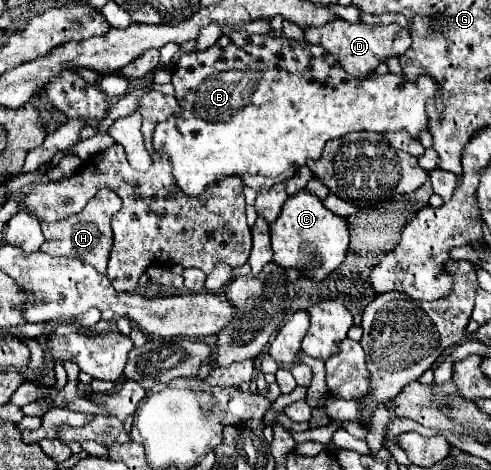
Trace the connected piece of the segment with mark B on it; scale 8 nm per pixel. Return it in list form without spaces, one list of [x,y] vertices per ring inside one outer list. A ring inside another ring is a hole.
[[[229,31],[225,35],[219,37],[219,41],[209,47],[207,51],[199,53],[183,53],[177,61],[177,69],[175,69],[175,97],[181,105],[181,115],[179,117],[169,117],[165,123],[159,123],[155,127],[155,135],[153,135],[153,145],[157,151],[169,155],[171,163],[173,163],[173,177],[177,181],[177,185],[187,193],[187,195],[199,195],[209,183],[215,183],[219,179],[225,179],[229,175],[237,175],[241,177],[243,185],[249,185],[255,191],[267,191],[271,185],[275,183],[283,183],[287,179],[293,177],[293,173],[305,165],[305,159],[319,159],[321,151],[325,147],[325,143],[329,139],[337,139],[343,137],[351,131],[377,131],[377,133],[389,133],[389,131],[407,131],[411,137],[419,137],[421,131],[429,129],[429,119],[427,119],[427,103],[435,101],[437,111],[441,113],[445,109],[443,105],[443,95],[441,95],[441,85],[429,77],[427,73],[419,75],[415,81],[409,81],[403,75],[393,75],[393,73],[385,73],[385,75],[377,75],[377,73],[369,73],[367,77],[353,77],[349,75],[341,63],[337,61],[337,57],[333,57],[331,53],[327,53],[323,49],[323,45],[301,45],[297,41],[287,39],[283,33],[279,31],[271,31],[271,33],[263,33],[263,35],[249,35],[247,31]]]

